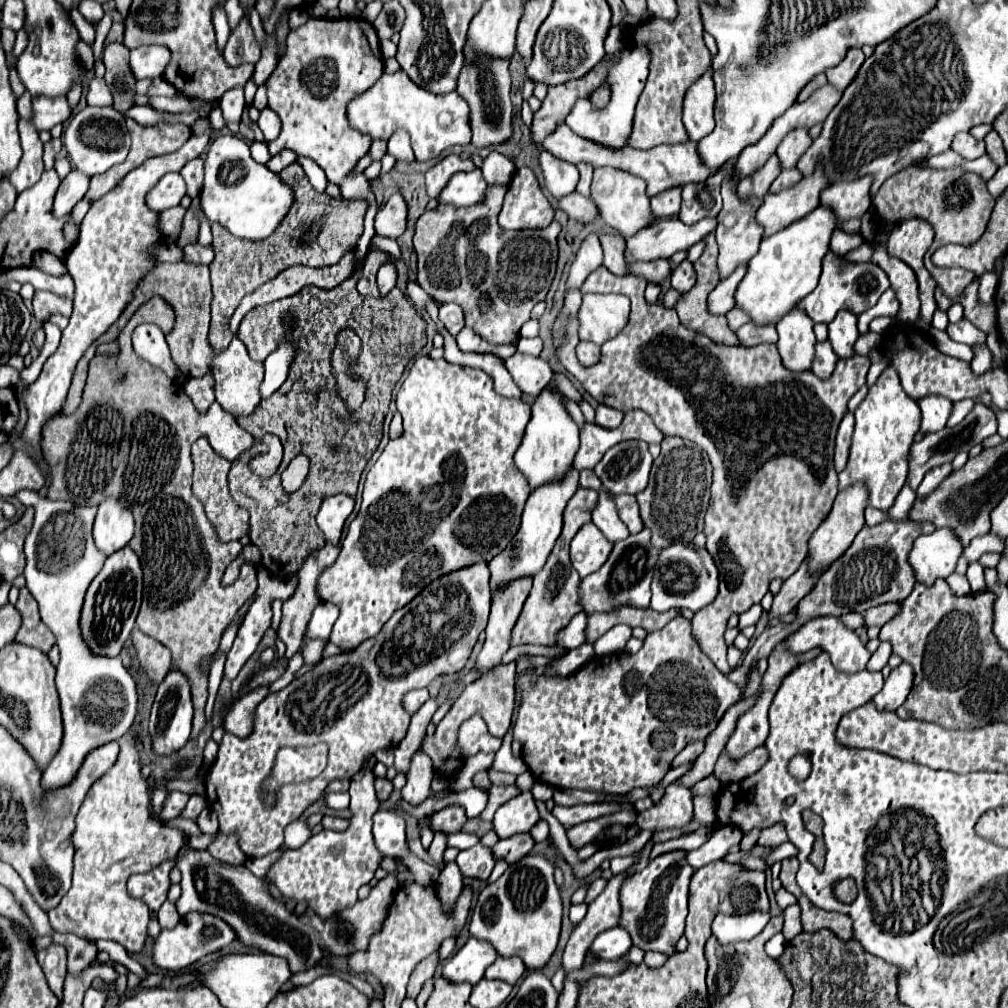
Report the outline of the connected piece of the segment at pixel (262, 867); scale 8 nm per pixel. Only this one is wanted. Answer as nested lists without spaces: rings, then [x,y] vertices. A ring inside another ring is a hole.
[[[280,848],[262,858],[248,858],[248,863],[246,859],[244,866],[257,877],[264,878],[269,867],[282,856],[284,851],[285,848]]]

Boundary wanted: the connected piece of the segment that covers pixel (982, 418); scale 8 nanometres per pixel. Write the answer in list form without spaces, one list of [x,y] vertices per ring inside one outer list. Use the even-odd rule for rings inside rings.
[[[976,403],[976,407],[972,409],[972,413],[956,427],[946,427],[942,431],[936,431],[932,435],[924,435],[922,441],[914,443],[912,449],[910,449],[910,467],[908,467],[908,479],[906,479],[906,485],[916,489],[918,483],[924,479],[924,475],[932,469],[932,467],[938,467],[938,465],[944,465],[944,463],[950,463],[960,451],[970,451],[974,445],[978,445],[982,441],[982,435],[976,427],[984,427],[984,439],[994,435],[996,433],[996,415],[990,407],[982,405],[982,403]]]

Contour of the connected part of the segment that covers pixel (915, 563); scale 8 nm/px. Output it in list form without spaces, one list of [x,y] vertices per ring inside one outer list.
[[[936,529],[930,535],[922,535],[922,543],[914,543],[910,551],[910,565],[916,571],[916,581],[932,585],[934,579],[946,579],[964,551],[960,539],[952,529]]]

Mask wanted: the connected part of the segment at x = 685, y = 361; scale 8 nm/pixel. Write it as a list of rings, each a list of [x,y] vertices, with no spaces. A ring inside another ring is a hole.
[[[600,265],[595,271],[593,271],[587,277],[587,289],[589,293],[608,294],[612,293],[624,293],[630,297],[632,301],[632,313],[630,313],[630,325],[626,325],[614,339],[608,339],[604,343],[604,359],[600,359],[596,365],[592,367],[584,367],[576,356],[576,346],[580,339],[578,336],[579,322],[577,318],[571,318],[566,329],[564,329],[564,341],[560,347],[556,347],[556,357],[560,359],[560,363],[582,383],[582,387],[598,401],[598,403],[604,403],[604,405],[610,405],[618,411],[628,411],[628,409],[642,409],[646,411],[656,427],[664,433],[664,435],[678,435],[682,439],[688,439],[688,441],[694,441],[696,445],[700,445],[708,457],[710,457],[710,463],[714,467],[714,481],[712,481],[712,487],[710,487],[710,513],[716,517],[716,519],[708,519],[708,511],[706,511],[706,519],[704,519],[704,533],[706,533],[706,549],[710,551],[710,555],[714,557],[716,565],[718,565],[718,571],[720,571],[720,593],[718,597],[708,605],[704,607],[702,611],[698,611],[692,619],[692,637],[696,639],[696,643],[700,645],[700,649],[714,661],[714,665],[722,671],[722,673],[728,673],[730,671],[730,665],[726,661],[726,643],[722,641],[722,635],[726,631],[726,621],[732,613],[744,613],[752,603],[758,603],[764,593],[768,591],[768,583],[776,577],[780,579],[788,579],[792,573],[796,573],[796,569],[800,567],[800,563],[804,561],[806,557],[806,541],[808,537],[812,535],[812,531],[820,525],[820,521],[830,513],[832,509],[832,503],[834,503],[834,497],[838,494],[838,473],[834,469],[834,463],[832,463],[832,453],[834,453],[834,437],[836,437],[836,429],[844,417],[844,413],[848,411],[848,399],[866,383],[866,373],[872,365],[870,357],[868,355],[852,355],[848,359],[838,359],[836,363],[836,369],[834,369],[834,375],[830,375],[828,379],[820,379],[816,377],[812,371],[802,371],[802,373],[796,373],[796,371],[788,371],[788,367],[784,367],[784,363],[780,363],[780,353],[776,351],[776,345],[770,345],[770,343],[764,343],[764,345],[756,345],[756,347],[738,347],[738,345],[718,345],[714,341],[710,341],[708,337],[696,333],[696,331],[690,331],[686,329],[680,321],[678,321],[678,315],[674,309],[664,309],[664,305],[648,305],[646,299],[644,299],[644,289],[646,289],[646,281],[640,279],[640,277],[634,277],[634,275],[626,275],[626,277],[618,277],[614,273],[610,273],[604,265]]]

